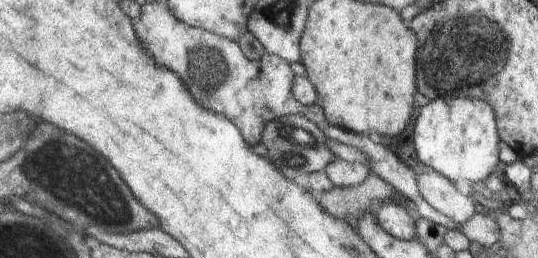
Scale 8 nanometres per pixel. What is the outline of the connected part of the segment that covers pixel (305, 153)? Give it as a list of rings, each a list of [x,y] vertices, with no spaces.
[[[291,114],[279,119],[272,119],[263,128],[260,143],[267,149],[267,157],[277,166],[286,178],[295,179],[298,175],[321,171],[335,157],[325,145],[326,135],[305,116]]]

